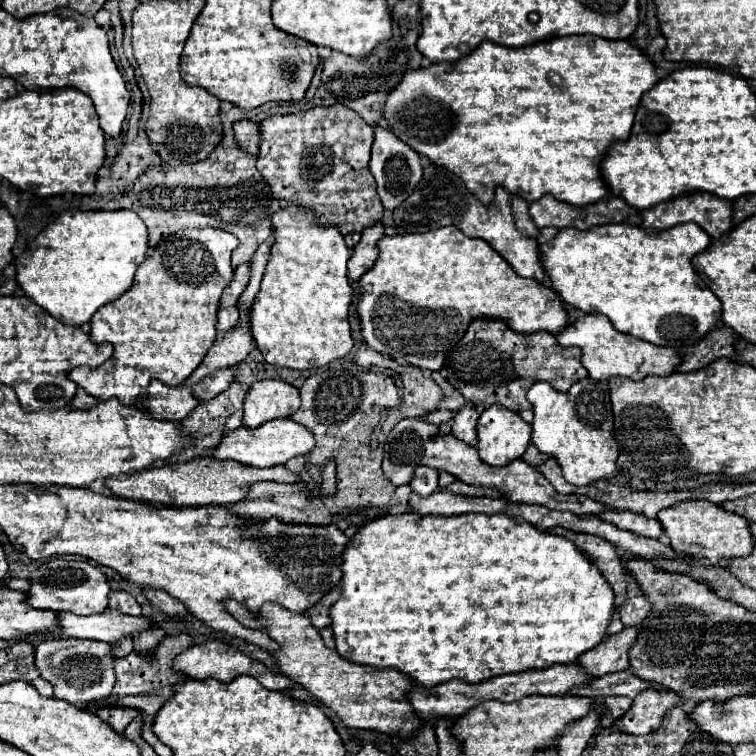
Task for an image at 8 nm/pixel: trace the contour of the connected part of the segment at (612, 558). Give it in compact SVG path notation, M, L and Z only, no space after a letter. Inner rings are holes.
M554 527L550 529L550 533L556 533L568 541L572 541L576 545L578 551L582 551L582 555L586 555L586 559L606 577L606 581L612 585L614 593L616 593L616 601L614 607L620 607L626 599L626 569L622 565L622 557L618 557L616 547L612 543L606 543L606 539L598 539L596 535L582 535L582 533L574 533L574 531L566 531L562 527Z

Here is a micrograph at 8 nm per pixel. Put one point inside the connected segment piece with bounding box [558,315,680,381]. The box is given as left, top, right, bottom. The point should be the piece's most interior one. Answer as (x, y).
(606, 353)

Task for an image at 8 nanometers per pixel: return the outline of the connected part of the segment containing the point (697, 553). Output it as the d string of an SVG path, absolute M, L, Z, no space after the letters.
M686 501L674 507L666 507L666 511L658 513L658 521L668 533L670 545L676 553L690 555L690 557L694 555L698 559L710 559L714 565L734 559L734 557L748 557L754 549L748 521L734 513L724 511L716 503Z

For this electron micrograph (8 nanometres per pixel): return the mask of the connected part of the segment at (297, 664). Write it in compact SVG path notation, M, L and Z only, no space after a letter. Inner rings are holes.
M224 601L226 611L234 615L244 627L248 629L266 629L270 639L280 645L276 653L272 653L274 663L278 669L318 697L324 705L338 713L346 727L354 729L374 729L388 735L400 735L402 739L416 733L422 721L414 715L412 707L408 705L406 691L412 687L408 675L396 669L374 669L368 665L358 665L340 657L334 649L328 649L318 629L310 625L310 617L304 613L292 613L286 607L276 603L264 603L258 615L252 615L242 603L238 601ZM296 627L296 629L294 629Z

